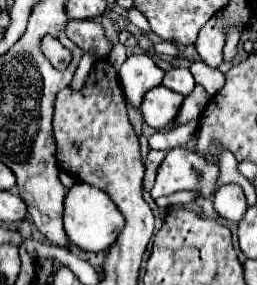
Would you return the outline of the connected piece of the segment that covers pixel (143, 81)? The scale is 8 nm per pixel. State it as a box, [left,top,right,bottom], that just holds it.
[119,54,165,108]

